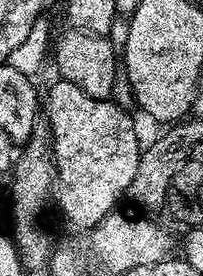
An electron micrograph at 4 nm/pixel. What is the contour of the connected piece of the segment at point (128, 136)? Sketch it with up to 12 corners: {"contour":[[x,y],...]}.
{"contour":[[57,80],[43,118],[55,206],[91,231],[118,209],[143,143],[116,101]]}

